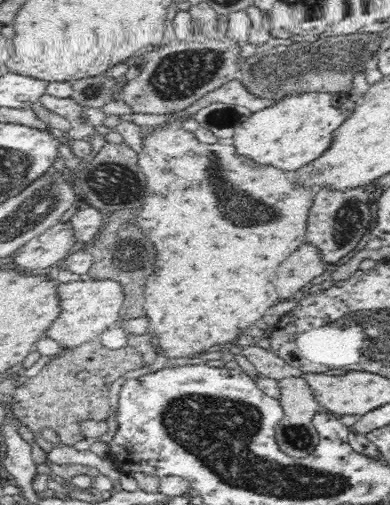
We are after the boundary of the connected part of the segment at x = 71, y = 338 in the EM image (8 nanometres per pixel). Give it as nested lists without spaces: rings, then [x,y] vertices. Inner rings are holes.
[[[103,276],[97,280],[78,280],[61,284],[60,296],[62,315],[52,323],[46,334],[60,342],[62,346],[71,348],[96,344],[103,331],[115,327],[125,303],[122,283],[115,278]]]

